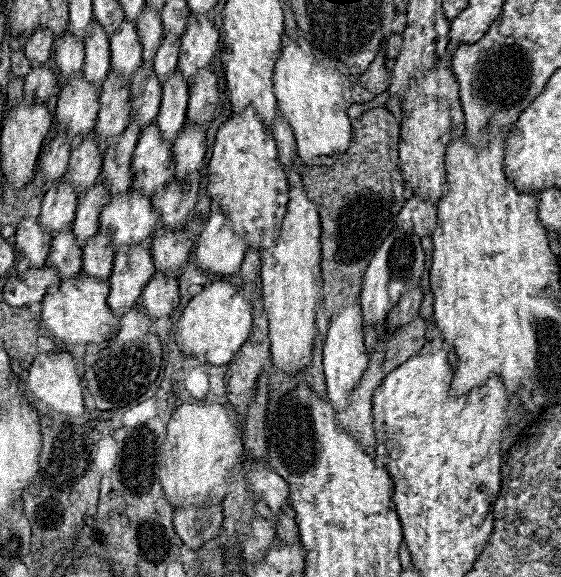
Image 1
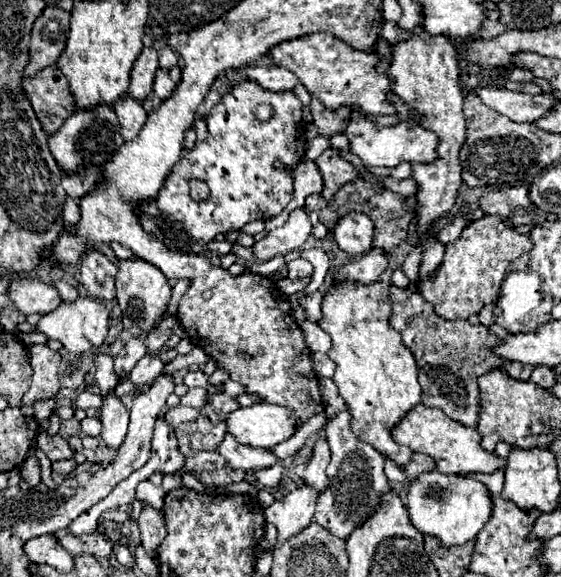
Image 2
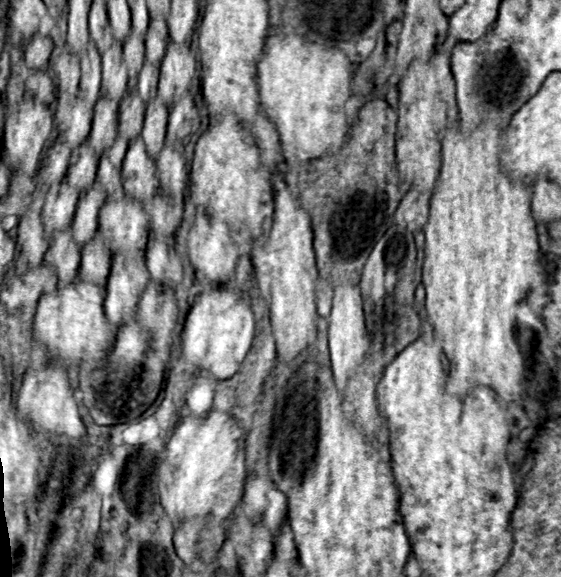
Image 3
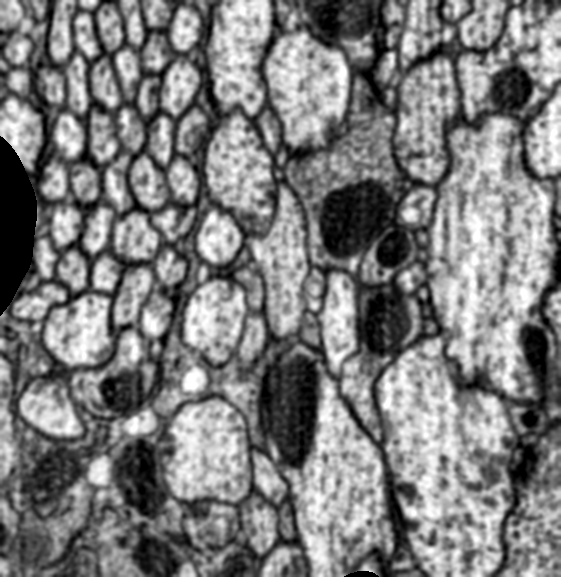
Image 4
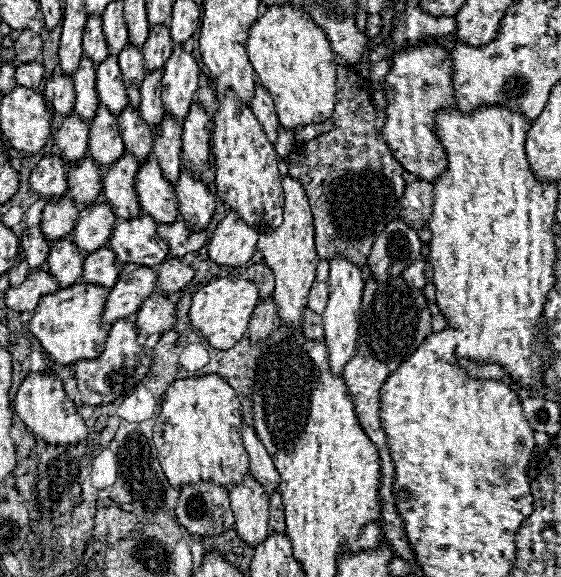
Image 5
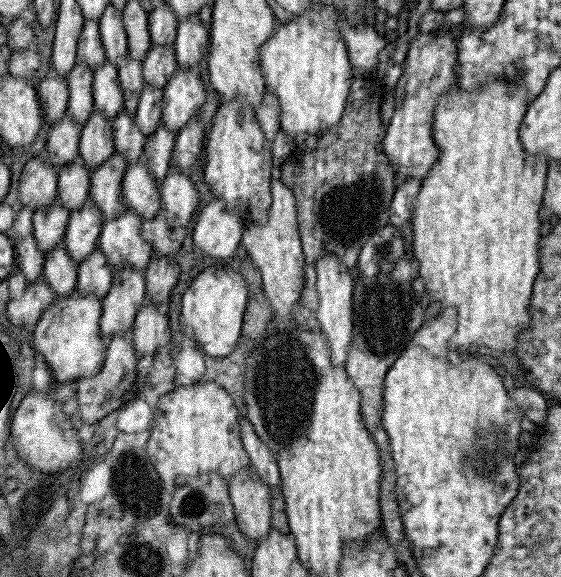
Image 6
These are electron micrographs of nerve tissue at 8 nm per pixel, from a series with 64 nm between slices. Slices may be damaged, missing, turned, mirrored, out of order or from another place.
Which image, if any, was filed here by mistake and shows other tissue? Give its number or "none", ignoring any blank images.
2

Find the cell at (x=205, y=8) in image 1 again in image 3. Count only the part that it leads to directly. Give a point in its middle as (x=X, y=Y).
(x=183, y=15)

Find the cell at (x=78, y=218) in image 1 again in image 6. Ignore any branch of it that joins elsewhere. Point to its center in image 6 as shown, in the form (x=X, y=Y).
(x=82, y=241)

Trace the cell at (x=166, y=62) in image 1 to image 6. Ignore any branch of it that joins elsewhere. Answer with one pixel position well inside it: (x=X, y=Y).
(x=149, y=118)

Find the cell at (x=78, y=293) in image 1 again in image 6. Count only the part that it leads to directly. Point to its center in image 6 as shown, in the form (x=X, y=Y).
(x=75, y=351)

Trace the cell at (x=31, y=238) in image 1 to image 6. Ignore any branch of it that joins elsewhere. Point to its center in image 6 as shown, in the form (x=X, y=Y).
(x=32, y=260)

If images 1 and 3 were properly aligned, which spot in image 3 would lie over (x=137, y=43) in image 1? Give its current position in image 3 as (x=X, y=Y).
(x=124, y=61)

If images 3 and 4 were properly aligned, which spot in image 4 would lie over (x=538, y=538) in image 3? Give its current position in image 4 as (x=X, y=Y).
(x=532, y=542)

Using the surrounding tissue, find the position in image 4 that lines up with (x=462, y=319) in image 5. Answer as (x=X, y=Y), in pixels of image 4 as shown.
(x=458, y=317)

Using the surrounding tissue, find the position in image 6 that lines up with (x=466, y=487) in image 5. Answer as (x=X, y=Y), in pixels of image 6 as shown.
(x=454, y=479)

